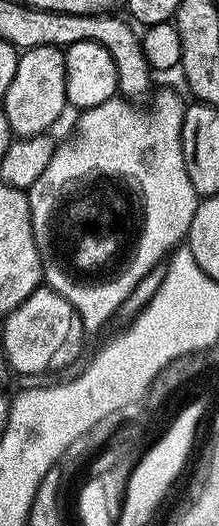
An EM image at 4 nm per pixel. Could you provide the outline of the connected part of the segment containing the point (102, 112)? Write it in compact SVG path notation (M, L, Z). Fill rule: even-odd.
M164 89L153 99L148 110L135 109L132 105L135 104L131 100L117 95L98 107L83 110L76 125L76 138L65 145L64 142L57 144L54 159L50 159L46 171L42 171L41 177L26 191L34 239L41 250L49 246L48 216L61 208L60 196L67 189L71 190L76 182L92 178L96 169L104 169L104 173L128 173L128 177L136 177L136 181L140 181L140 189L144 189L144 204L148 204L147 229L144 230L144 240L136 252L136 258L133 258L123 277L109 284L100 284L98 289L82 289L60 278L52 261L42 263L43 284L67 299L79 324L81 321L88 329L100 329L115 313L119 314L126 303L126 295L138 287L138 279L146 279L146 275L150 275L150 271L187 238L198 204L190 175L186 175L186 163L182 159L180 132L185 102L180 102L178 94Z

